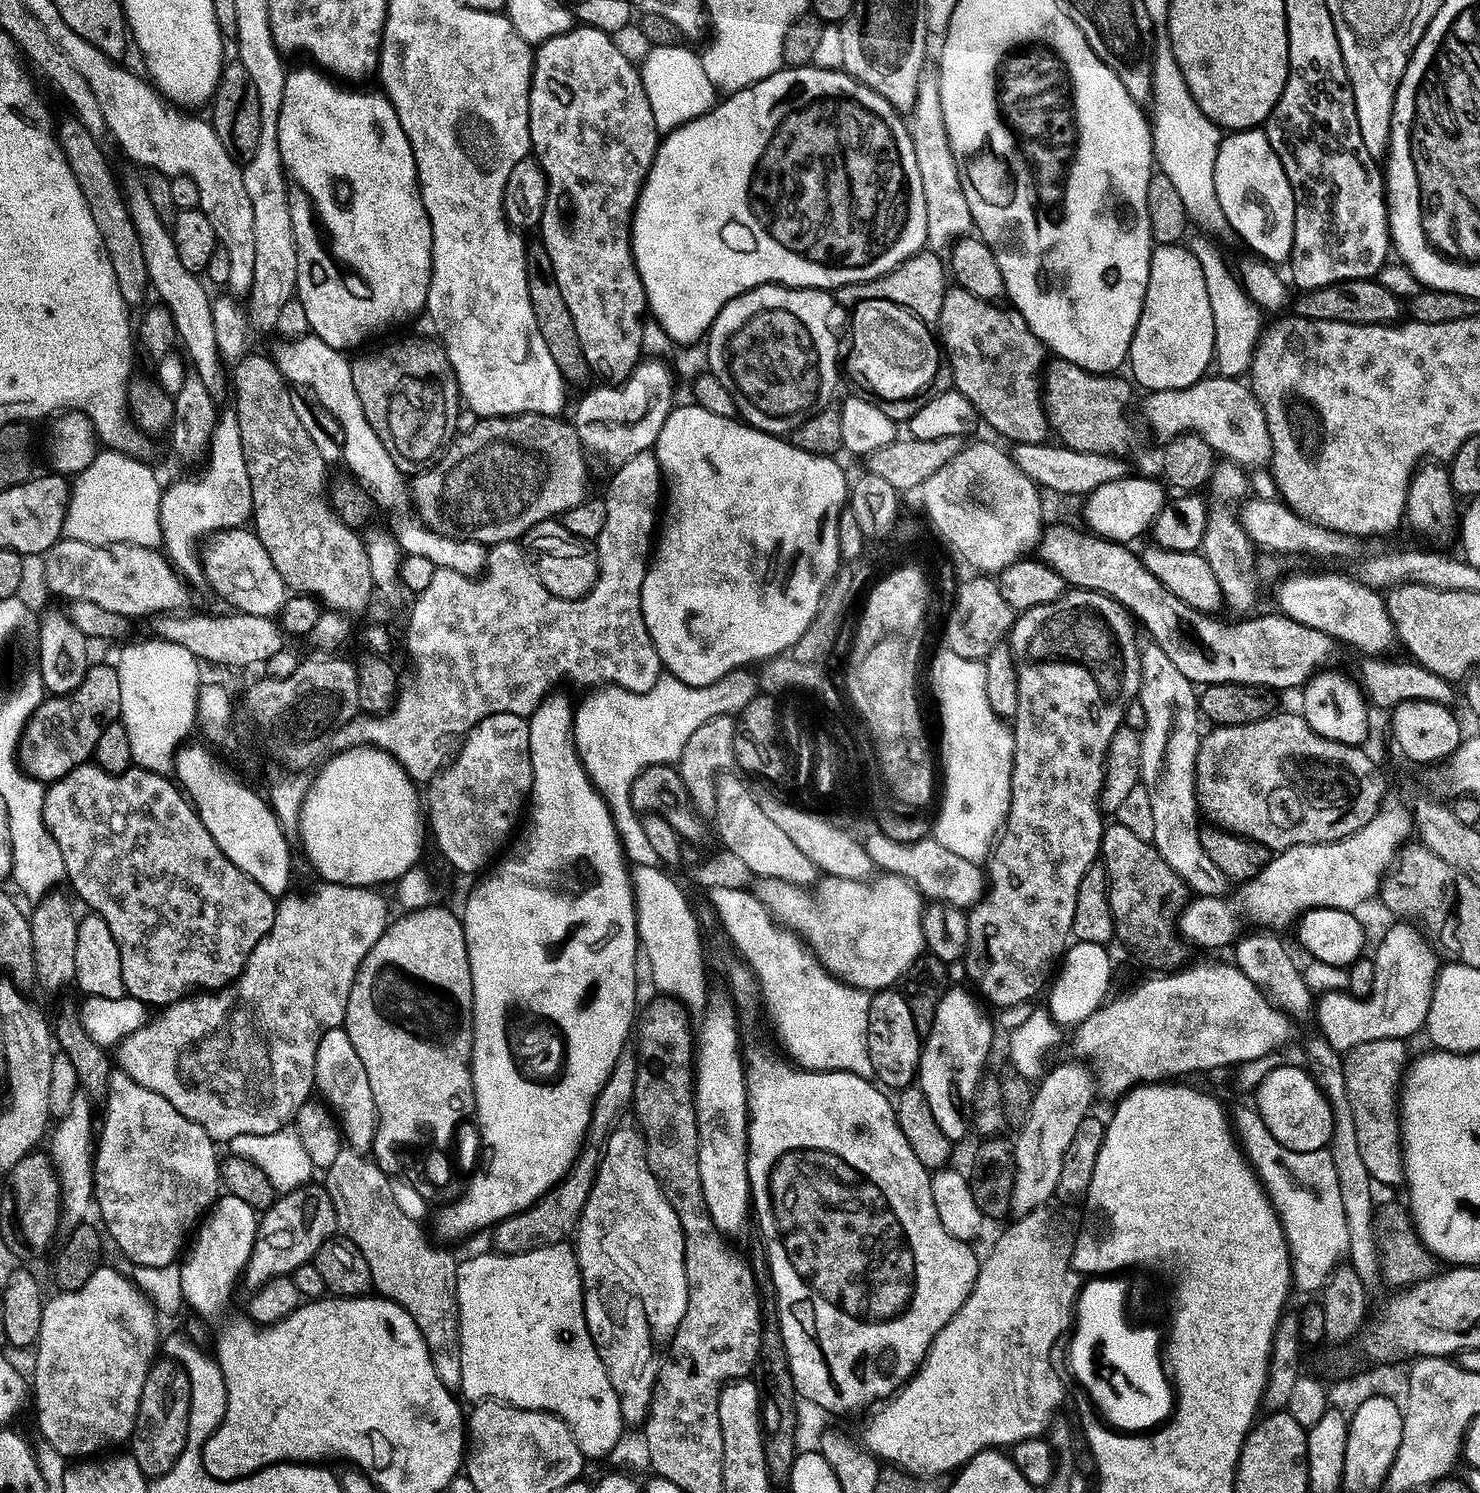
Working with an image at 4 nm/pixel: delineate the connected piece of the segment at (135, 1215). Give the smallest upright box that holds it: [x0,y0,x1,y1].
[94,1070,222,1267]

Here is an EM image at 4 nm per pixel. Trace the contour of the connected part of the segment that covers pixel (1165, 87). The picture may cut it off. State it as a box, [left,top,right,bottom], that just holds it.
[1150,47,1229,233]

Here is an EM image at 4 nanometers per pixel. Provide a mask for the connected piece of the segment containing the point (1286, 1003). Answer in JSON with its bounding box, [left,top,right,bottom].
[1235,932,1316,1020]

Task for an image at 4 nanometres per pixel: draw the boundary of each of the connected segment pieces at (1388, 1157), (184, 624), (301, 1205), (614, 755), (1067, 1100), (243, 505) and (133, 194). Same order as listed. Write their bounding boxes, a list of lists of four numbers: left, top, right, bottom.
[[1343,1040,1410,1188],[155,614,286,668],[243,1182,337,1290],[574,669,760,867],[1012,1063,1098,1218],[161,415,253,582],[126,180,230,398]]

